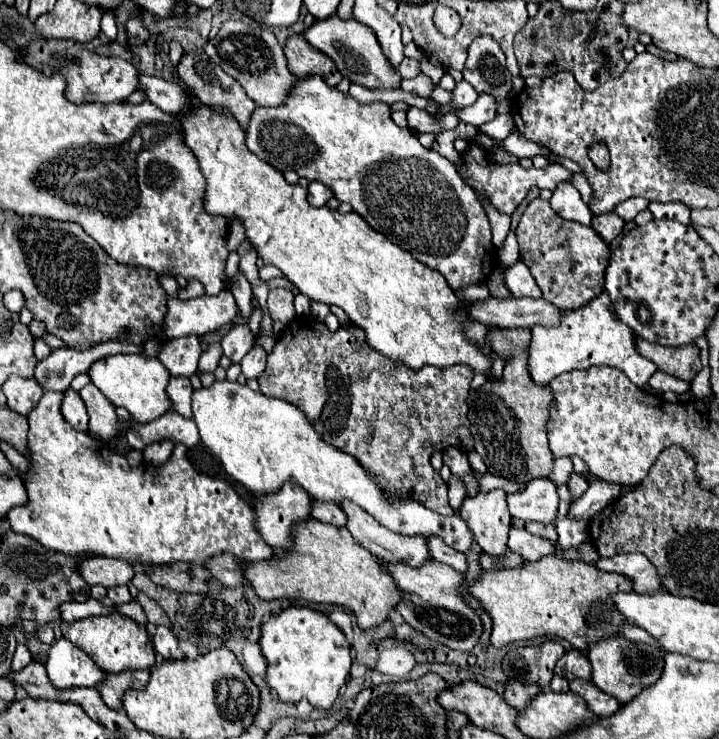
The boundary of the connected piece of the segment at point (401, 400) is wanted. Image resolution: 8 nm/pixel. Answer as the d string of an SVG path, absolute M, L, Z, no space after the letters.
M296 316L268 354L268 368L258 378L258 384L262 394L276 396L300 408L320 438L352 454L362 468L376 478L386 494L394 498L410 496L438 514L452 516L456 512L448 504L448 486L430 466L430 456L448 448L460 448L464 452L474 448L466 406L472 378L474 370L468 370L468 366L450 366L448 370L404 370L404 366L396 366L396 362L388 362L380 352L372 350L372 346L364 342L364 330L358 326L348 324L330 332L324 322L316 322L312 316Z

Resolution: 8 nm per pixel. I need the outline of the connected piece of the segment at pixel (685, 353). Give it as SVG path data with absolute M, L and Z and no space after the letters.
M636 336L636 350L652 360L658 370L672 374L676 378L682 378L690 382L700 370L700 352L696 344L686 344L686 346L660 346L652 342L644 342L644 338Z

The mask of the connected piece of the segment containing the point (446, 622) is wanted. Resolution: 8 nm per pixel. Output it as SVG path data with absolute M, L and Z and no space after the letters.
M428 560L420 568L412 568L404 562L382 562L382 568L394 578L396 586L402 592L402 602L398 602L394 610L400 612L406 624L448 648L462 652L470 652L474 648L482 634L482 622L458 594L458 584L462 584L464 580L462 572L456 572L436 560Z

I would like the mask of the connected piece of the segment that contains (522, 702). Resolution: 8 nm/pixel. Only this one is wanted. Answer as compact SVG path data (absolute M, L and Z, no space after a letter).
M508 678L508 682L506 682L506 692L504 692L504 700L506 700L512 708L522 710L522 706L526 706L536 692L540 692L538 686L518 684L518 682L514 682L512 678Z

